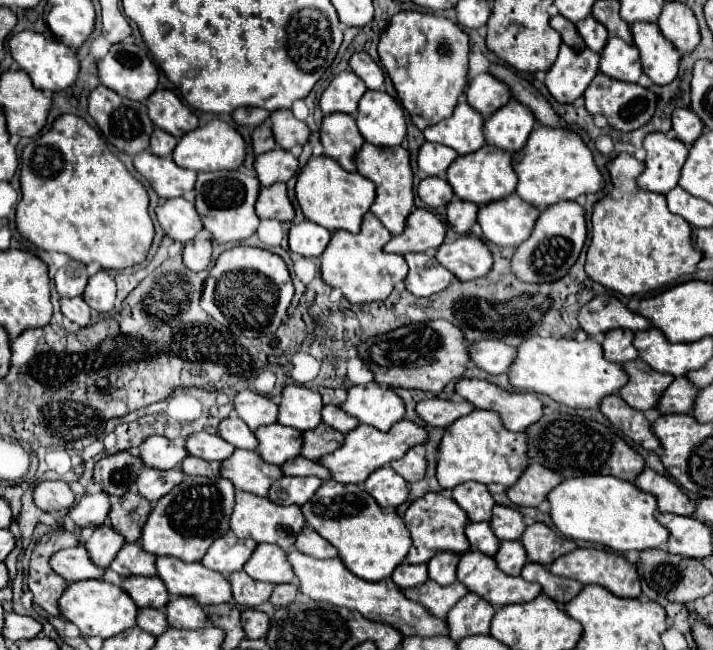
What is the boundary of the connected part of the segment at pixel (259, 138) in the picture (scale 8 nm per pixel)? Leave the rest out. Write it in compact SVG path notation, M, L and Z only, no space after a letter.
M266 120L262 126L254 128L254 132L250 134L252 138L252 152L258 156L258 154L264 154L268 150L272 150L276 146L274 138L272 138L272 132L270 132L270 122Z

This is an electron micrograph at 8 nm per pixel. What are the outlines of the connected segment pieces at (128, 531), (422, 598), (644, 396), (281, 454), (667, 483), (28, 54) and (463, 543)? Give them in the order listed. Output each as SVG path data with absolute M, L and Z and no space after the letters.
M130 490L124 498L112 504L110 522L112 526L126 538L126 542L138 542L142 534L144 520L152 512L152 502L146 500L142 494Z
M428 580L420 586L414 586L404 592L406 598L412 598L426 606L436 618L446 618L446 614L452 610L452 606L468 594L468 588L462 586L462 582L454 582L450 586L440 586L434 580Z
M640 358L624 364L624 370L630 380L620 390L620 396L640 412L654 410L664 390L674 382L672 374L658 374Z
M270 424L262 426L256 432L258 438L258 454L276 466L282 466L284 462L298 458L304 446L302 432L296 428L288 428L282 424Z
M646 468L636 480L638 480L640 490L650 492L658 498L658 510L660 512L672 512L672 514L680 514L680 516L692 516L694 514L696 504L670 478L654 472L652 468Z
M24 30L24 32L18 32L14 34L10 40L8 40L8 46L10 46L10 54L12 58L18 62L20 70L24 70L32 84L38 88L38 90L50 90L50 92L58 92L58 90L64 90L68 86L74 84L76 76L78 76L78 58L76 58L76 52L68 46L64 46L56 36L52 36L50 32L44 32L44 34L38 34L38 32L30 32L30 30Z
M426 492L422 498L416 498L408 506L408 510L404 514L404 522L408 524L408 530L412 536L412 546L406 556L406 562L420 564L420 562L428 562L438 552L464 554L470 550L470 542L464 536L464 528L468 524L468 514L464 514L464 510L444 492Z

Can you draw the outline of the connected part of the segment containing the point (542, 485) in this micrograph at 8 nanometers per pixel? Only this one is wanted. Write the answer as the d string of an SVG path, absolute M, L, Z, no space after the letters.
M530 464L524 476L506 490L516 506L540 506L564 478L540 464Z

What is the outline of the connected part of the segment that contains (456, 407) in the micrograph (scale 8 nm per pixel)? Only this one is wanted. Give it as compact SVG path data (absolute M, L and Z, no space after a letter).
M428 398L418 402L416 412L418 416L430 424L430 426L450 426L454 420L458 420L460 416L466 416L474 410L472 404L468 404L466 400L454 402L454 400L442 400L442 398Z

